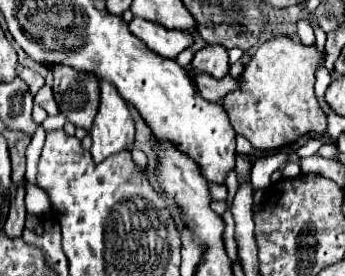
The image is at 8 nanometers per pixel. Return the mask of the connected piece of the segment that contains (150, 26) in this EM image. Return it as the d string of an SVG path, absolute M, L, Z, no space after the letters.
M133 17L133 21L129 23L129 29L135 37L139 37L151 51L155 51L161 57L167 59L175 59L177 53L181 53L183 49L193 45L193 37L181 31L173 31L173 29L165 29L163 25L145 21L141 17Z

